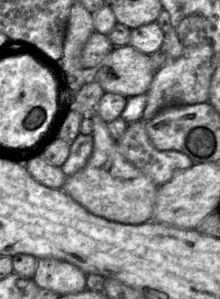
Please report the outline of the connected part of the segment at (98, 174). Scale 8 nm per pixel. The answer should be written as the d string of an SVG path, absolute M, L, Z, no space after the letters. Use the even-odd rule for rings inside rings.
M97 113L85 116L90 116L93 122L93 150L86 165L75 174L66 178L62 190L92 214L109 221L122 224L141 224L152 220L156 193L159 186L154 184L150 178L121 154L117 142L109 133L108 123Z

